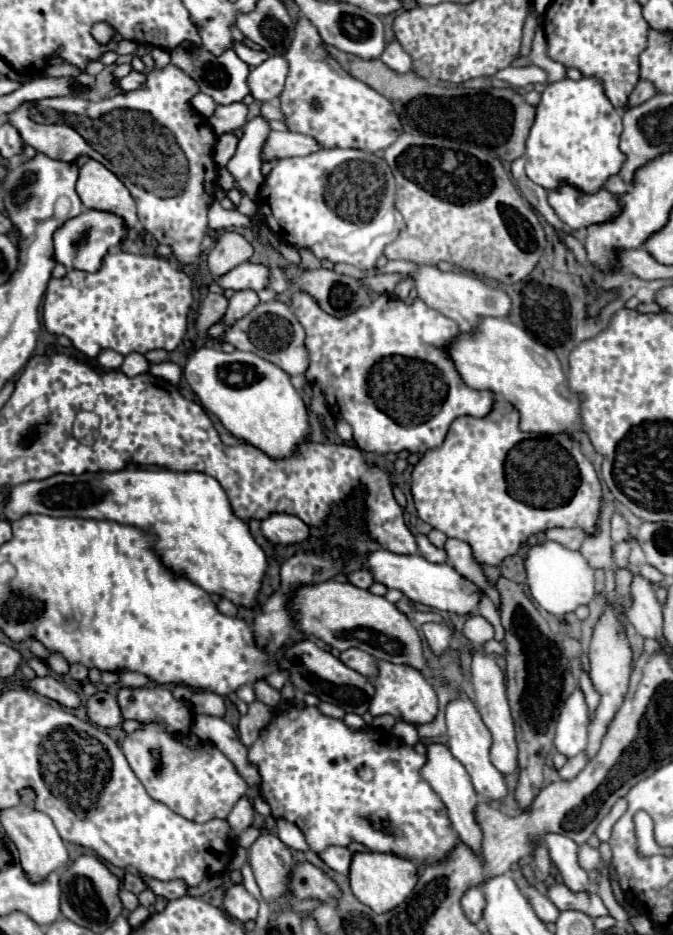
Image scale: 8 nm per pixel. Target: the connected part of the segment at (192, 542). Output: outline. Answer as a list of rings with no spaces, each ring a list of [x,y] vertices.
[[[129,465],[118,472],[86,472],[80,476],[56,474],[46,480],[34,480],[8,490],[4,514],[8,520],[18,520],[24,514],[46,514],[46,516],[72,516],[72,518],[92,518],[92,520],[112,520],[118,524],[128,524],[142,528],[156,536],[156,552],[162,556],[164,564],[176,572],[190,578],[194,584],[204,588],[208,594],[220,594],[232,600],[236,606],[244,606],[260,612],[258,594],[262,590],[262,580],[268,568],[264,550],[254,542],[250,528],[240,520],[218,484],[208,474],[202,472],[172,472],[166,468],[140,468]]]

